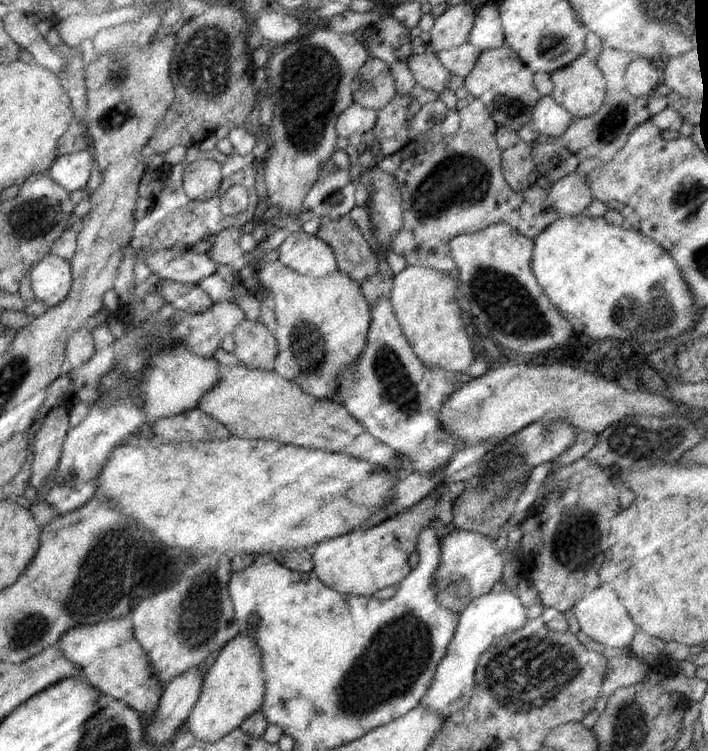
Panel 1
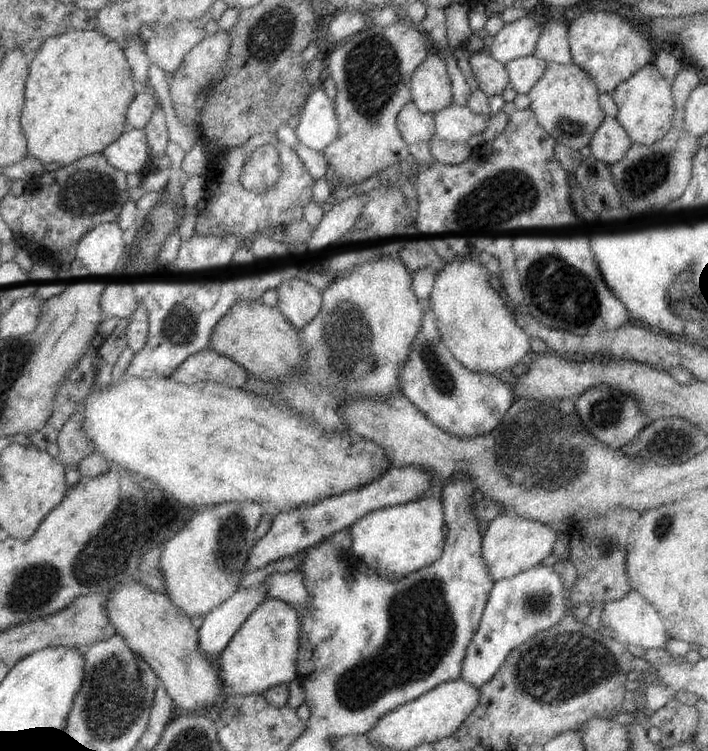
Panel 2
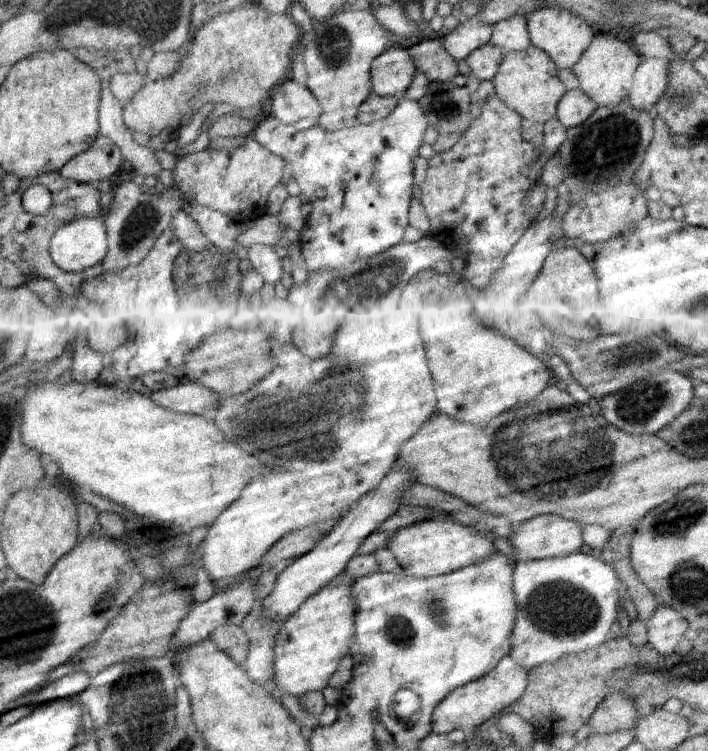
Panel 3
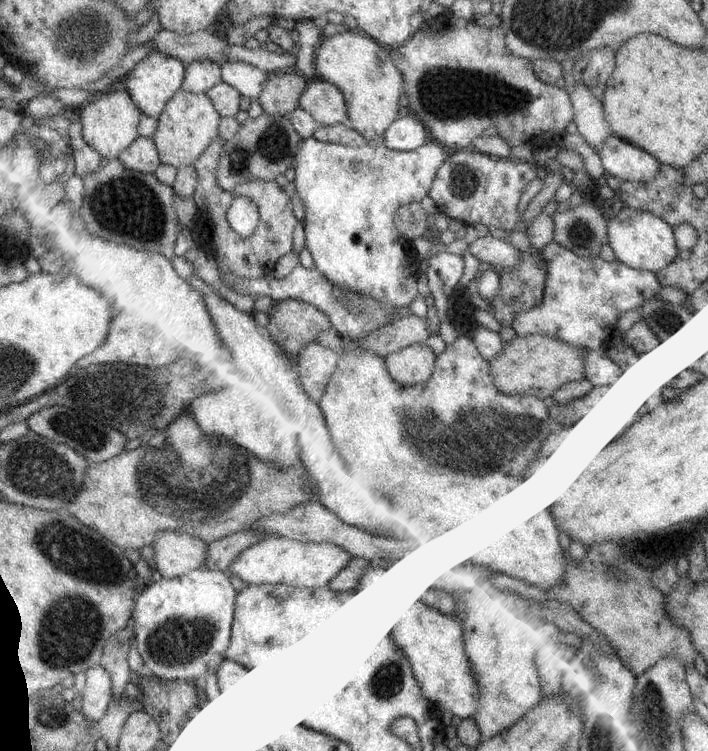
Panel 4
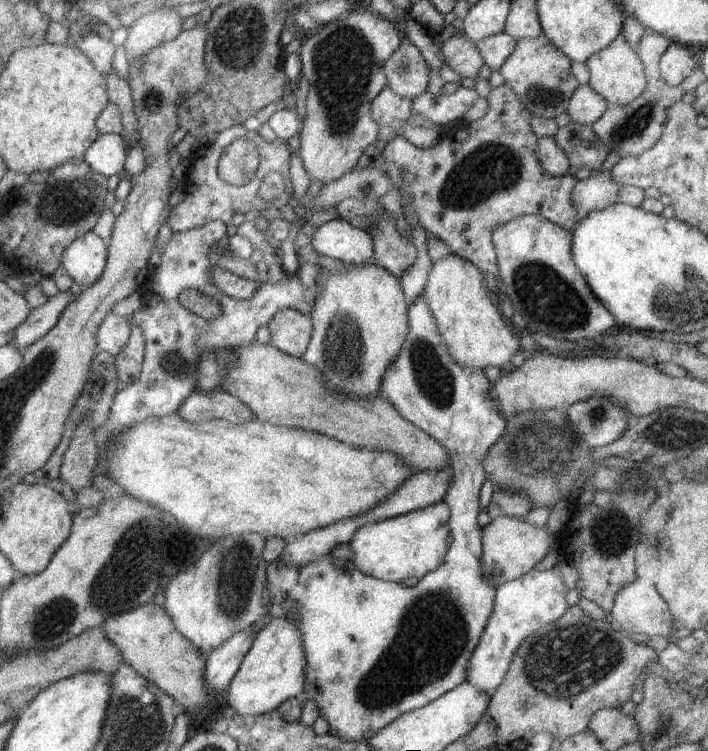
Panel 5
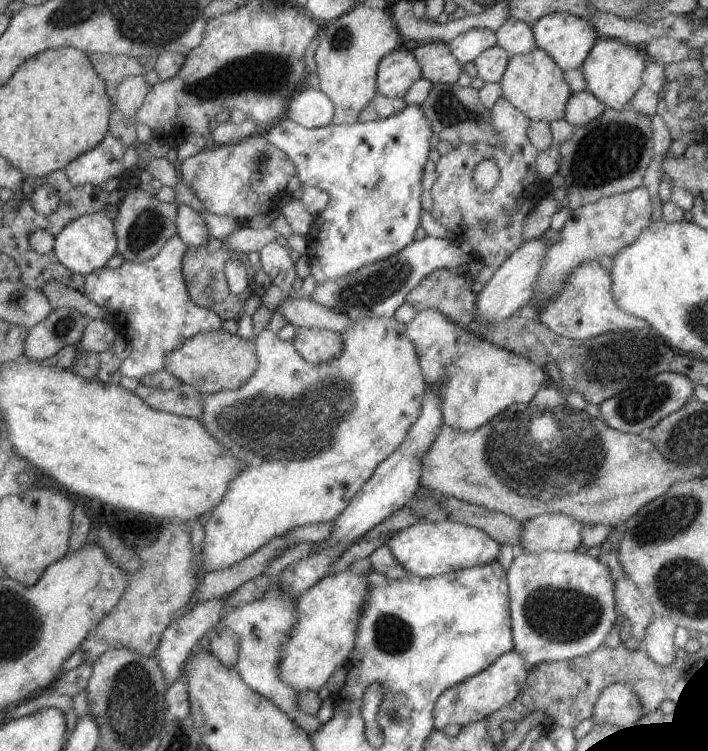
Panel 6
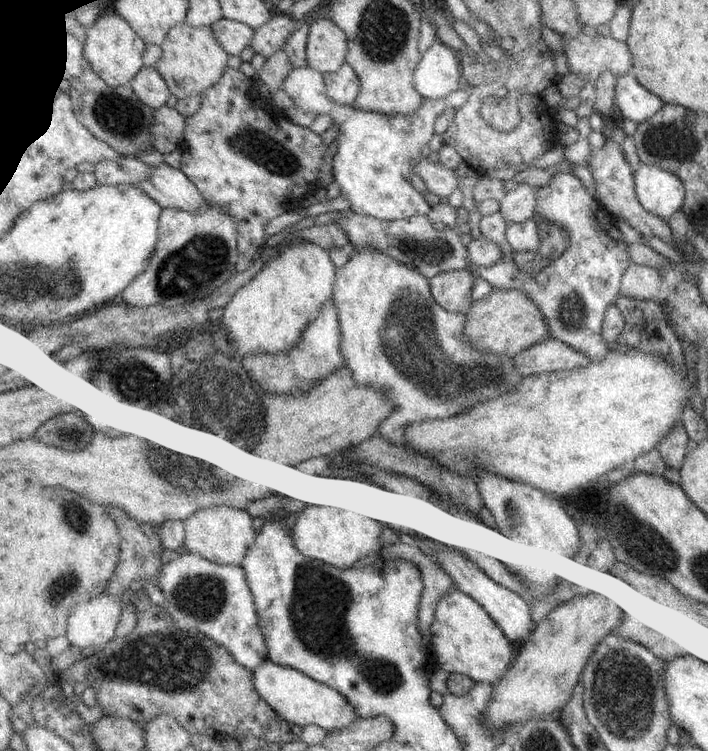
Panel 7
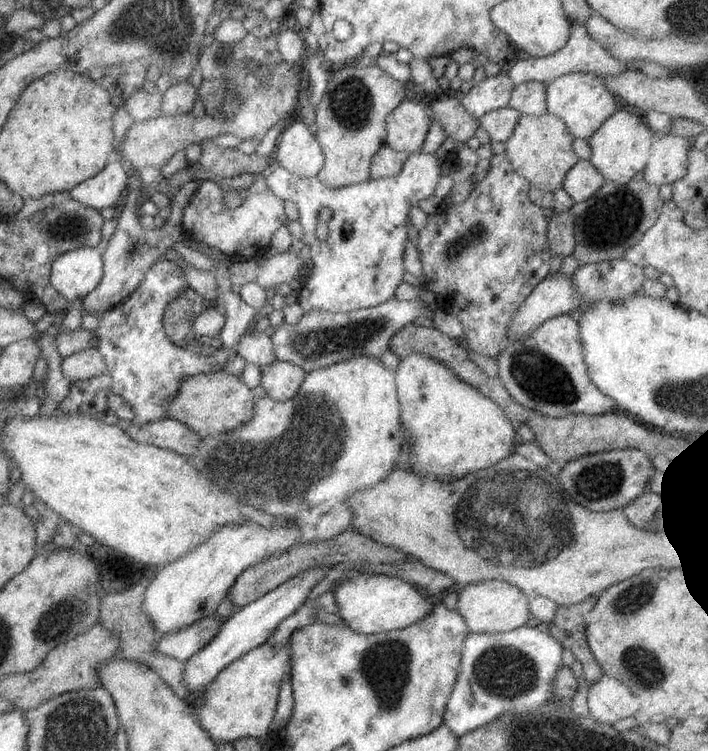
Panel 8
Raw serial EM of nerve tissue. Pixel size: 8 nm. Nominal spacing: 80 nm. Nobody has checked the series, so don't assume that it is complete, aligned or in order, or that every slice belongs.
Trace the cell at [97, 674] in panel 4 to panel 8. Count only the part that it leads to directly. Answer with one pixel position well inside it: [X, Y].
[608, 700]

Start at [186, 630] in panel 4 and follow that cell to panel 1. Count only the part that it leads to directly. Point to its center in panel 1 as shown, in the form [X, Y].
[483, 620]

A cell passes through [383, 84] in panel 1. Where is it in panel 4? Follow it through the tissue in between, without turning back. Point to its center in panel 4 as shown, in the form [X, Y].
[323, 101]

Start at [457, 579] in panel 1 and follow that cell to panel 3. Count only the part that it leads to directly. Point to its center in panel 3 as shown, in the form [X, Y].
[545, 537]

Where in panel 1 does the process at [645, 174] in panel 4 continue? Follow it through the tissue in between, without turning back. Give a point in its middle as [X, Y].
[70, 171]

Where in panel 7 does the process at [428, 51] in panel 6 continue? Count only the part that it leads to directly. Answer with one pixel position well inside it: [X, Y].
[270, 38]

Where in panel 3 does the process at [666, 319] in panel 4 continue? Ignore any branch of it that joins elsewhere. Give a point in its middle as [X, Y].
[46, 339]

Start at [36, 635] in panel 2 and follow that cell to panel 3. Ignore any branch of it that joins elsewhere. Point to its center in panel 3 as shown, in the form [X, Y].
[143, 630]

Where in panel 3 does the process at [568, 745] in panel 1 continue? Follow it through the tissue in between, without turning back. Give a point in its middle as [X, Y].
[660, 731]

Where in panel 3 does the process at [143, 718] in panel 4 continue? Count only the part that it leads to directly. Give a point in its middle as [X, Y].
[616, 712]

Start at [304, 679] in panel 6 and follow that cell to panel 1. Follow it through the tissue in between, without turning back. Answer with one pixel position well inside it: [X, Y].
[233, 687]

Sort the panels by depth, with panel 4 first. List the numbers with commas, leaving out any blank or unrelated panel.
4, 6, 3, 8, 7, 2, 5, 1

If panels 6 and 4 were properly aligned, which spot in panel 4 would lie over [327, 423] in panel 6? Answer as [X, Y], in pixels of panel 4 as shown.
[419, 442]

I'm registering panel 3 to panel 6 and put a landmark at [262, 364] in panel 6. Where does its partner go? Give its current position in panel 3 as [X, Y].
[269, 364]

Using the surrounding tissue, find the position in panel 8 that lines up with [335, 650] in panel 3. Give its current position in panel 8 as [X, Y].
[279, 696]

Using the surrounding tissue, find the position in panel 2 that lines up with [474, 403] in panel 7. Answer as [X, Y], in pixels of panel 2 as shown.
[277, 417]

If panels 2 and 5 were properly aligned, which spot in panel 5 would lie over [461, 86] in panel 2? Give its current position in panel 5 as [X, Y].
[433, 70]

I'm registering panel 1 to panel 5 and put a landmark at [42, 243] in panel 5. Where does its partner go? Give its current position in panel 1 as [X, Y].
[7, 260]

